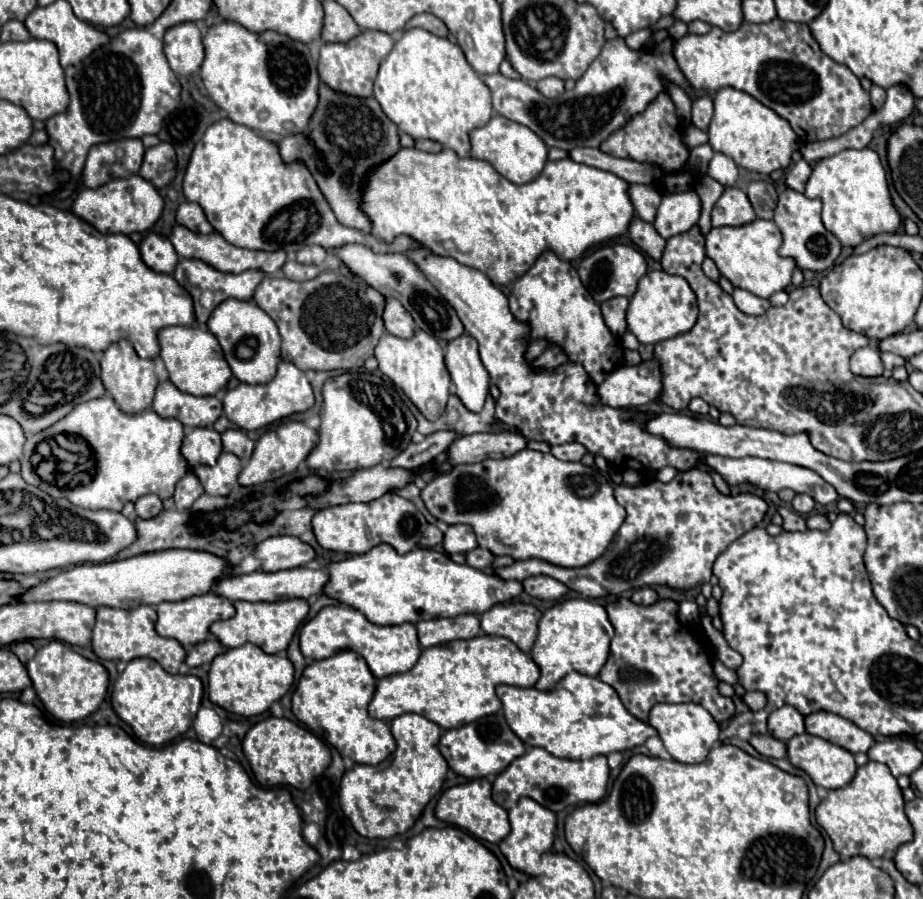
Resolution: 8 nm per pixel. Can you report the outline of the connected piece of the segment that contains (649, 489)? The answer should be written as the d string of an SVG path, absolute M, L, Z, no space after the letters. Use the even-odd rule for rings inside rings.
M700 469L678 473L670 483L652 481L634 487L620 485L614 489L614 497L628 515L606 553L594 563L580 569L566 569L542 559L526 559L516 561L510 567L496 569L496 575L516 581L524 581L534 575L548 575L590 599L618 595L646 585L666 585L690 591L710 581L714 559L732 541L756 527L768 511L766 501L758 495L722 495L714 487L712 477Z

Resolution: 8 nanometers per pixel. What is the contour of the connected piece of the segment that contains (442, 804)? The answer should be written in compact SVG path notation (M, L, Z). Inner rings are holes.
M474 779L464 785L446 789L436 803L436 817L446 823L466 829L474 837L484 839L488 843L500 843L510 833L508 811L492 801L492 783L488 779Z

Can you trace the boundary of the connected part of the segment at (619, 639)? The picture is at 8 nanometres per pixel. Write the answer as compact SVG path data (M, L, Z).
M618 599L606 607L614 627L610 657L600 671L600 679L616 689L624 707L648 721L648 713L656 703L698 703L718 723L728 721L734 713L734 703L718 693L718 679L712 671L710 647L702 633L680 625L676 617L676 601L664 599L654 605L636 605L630 599Z

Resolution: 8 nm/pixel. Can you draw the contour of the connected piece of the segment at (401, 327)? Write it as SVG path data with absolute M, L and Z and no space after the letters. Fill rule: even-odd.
M396 299L386 301L384 325L386 325L388 333L392 333L396 337L402 337L402 339L410 339L416 331L416 323L412 321L412 315Z

